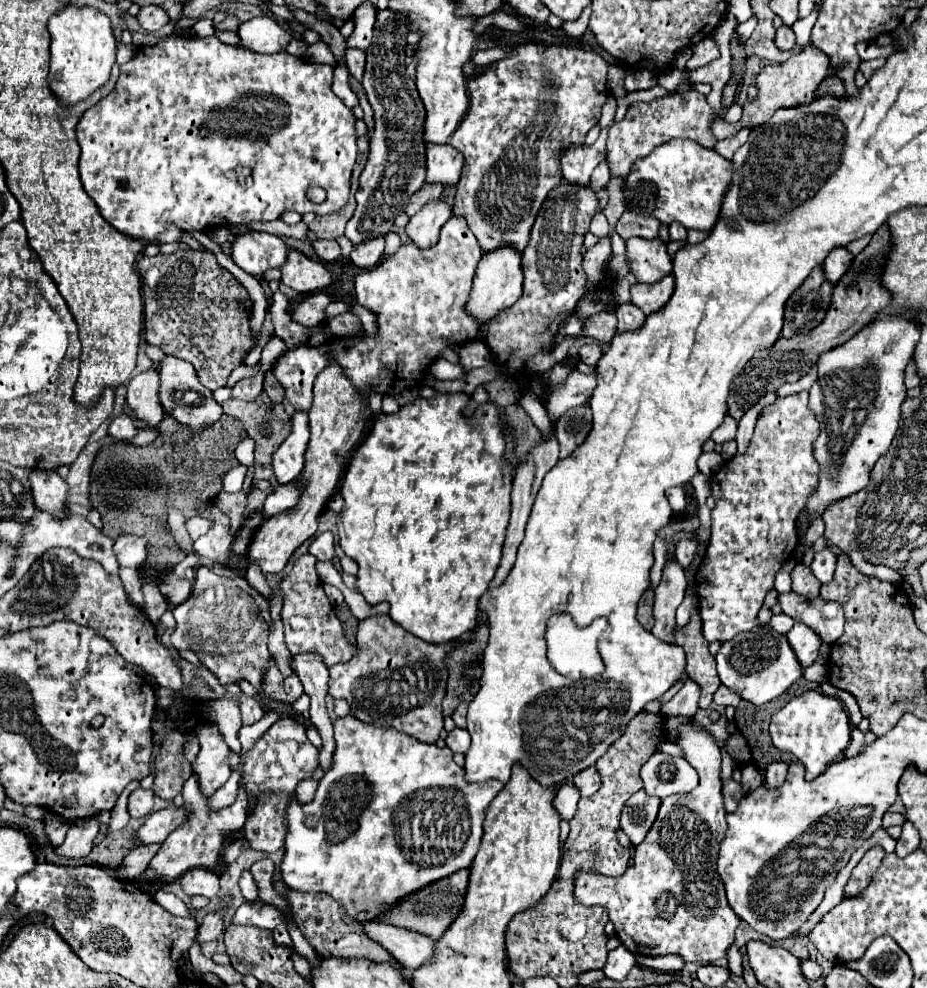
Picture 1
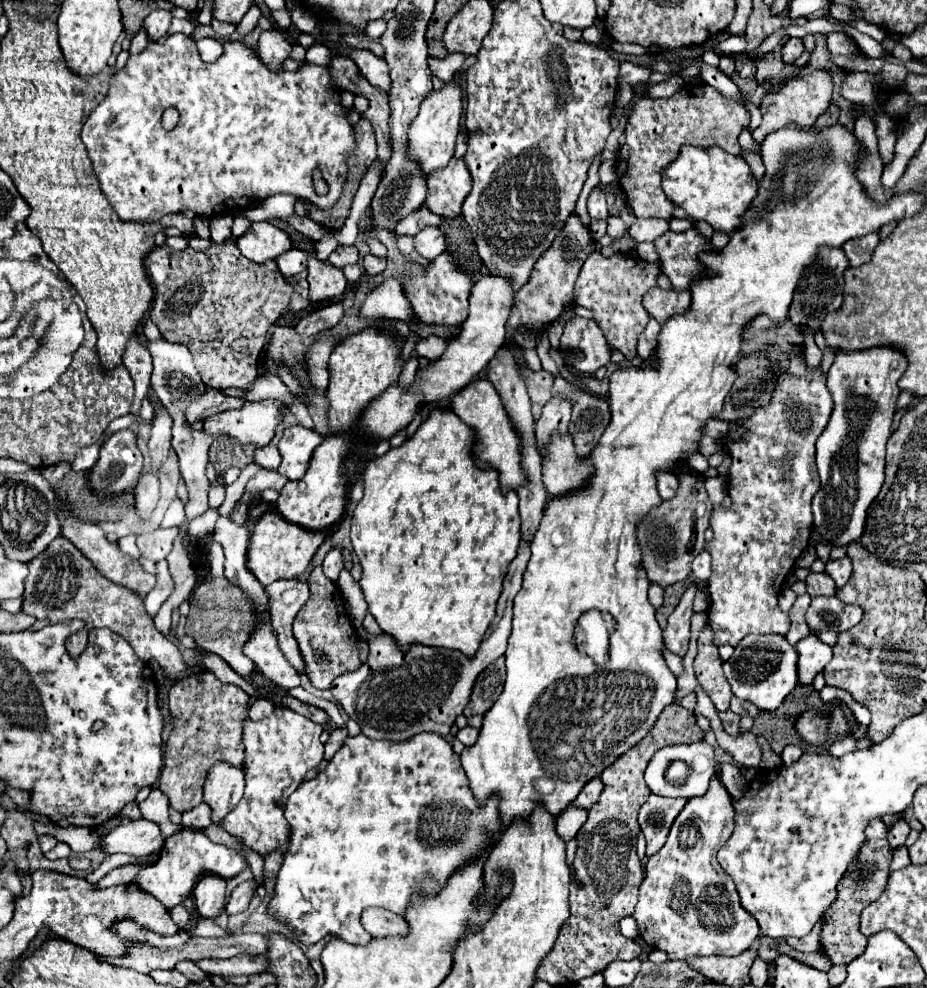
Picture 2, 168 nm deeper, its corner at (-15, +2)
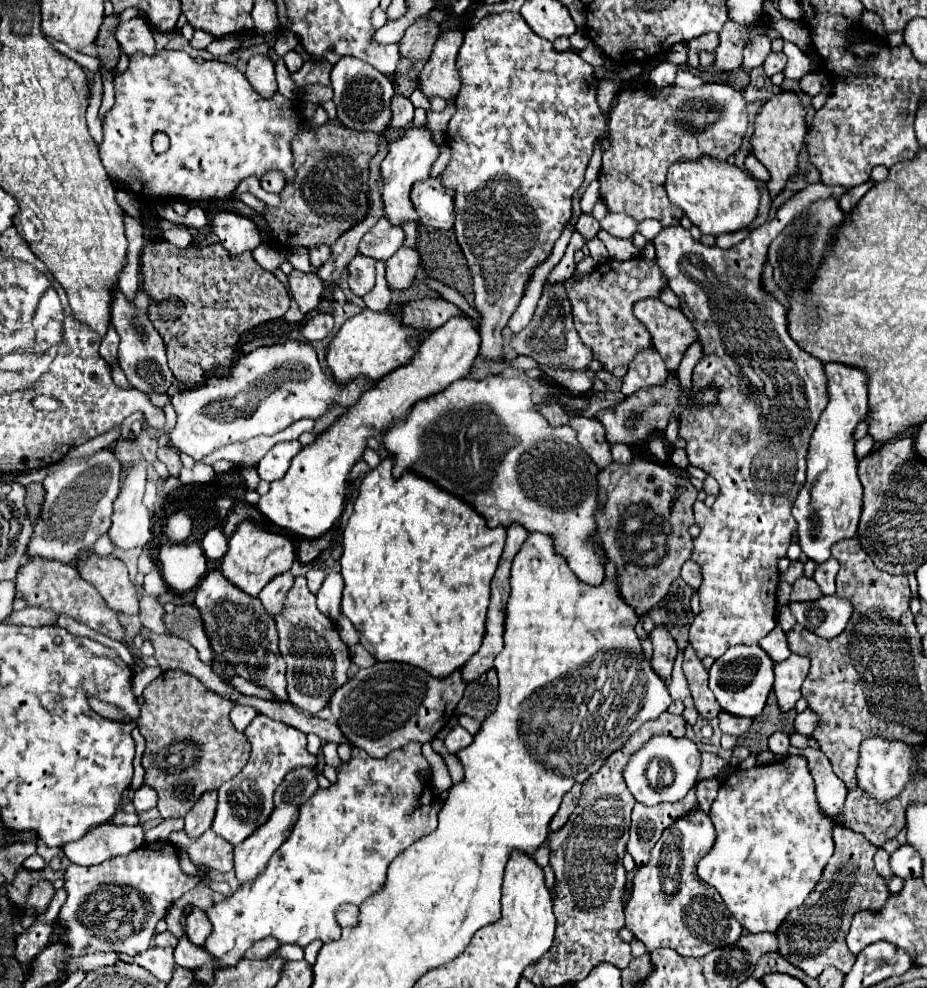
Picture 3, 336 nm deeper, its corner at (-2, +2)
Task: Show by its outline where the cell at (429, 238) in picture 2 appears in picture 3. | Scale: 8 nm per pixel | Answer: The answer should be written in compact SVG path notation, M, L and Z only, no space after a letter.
M401 246L395 256L391 256L387 260L387 282L391 288L397 288L397 290L403 290L407 288L415 274L417 274L417 268L419 268L419 262L421 262L421 254L417 250L417 246Z

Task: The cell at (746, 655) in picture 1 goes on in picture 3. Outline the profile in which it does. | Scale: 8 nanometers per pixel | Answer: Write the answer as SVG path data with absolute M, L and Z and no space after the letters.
M759 644L731 646L721 658L713 662L709 670L709 686L725 712L755 718L763 712L767 696L773 688L773 660Z

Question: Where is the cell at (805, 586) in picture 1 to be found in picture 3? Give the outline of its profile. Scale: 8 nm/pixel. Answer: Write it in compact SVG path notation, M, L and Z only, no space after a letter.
M801 576L799 580L795 580L793 584L793 594L791 594L791 602L809 602L815 598L821 598L823 592L819 588L819 584L813 578Z

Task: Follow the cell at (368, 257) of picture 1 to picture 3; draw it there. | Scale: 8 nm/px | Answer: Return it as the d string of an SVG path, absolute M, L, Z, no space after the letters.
M357 254L349 264L349 286L353 294L365 296L375 286L375 260Z

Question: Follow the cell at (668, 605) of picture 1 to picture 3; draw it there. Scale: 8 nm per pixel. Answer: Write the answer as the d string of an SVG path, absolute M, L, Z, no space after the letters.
M655 626L653 632L649 634L649 640L653 644L653 660L651 666L653 670L661 676L661 678L669 678L671 676L671 668L673 668L673 660L677 654L677 644L673 640L673 636L669 634L667 626Z

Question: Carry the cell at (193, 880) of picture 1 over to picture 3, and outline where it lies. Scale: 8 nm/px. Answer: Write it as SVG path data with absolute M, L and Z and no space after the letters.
M191 906L185 926L187 926L187 936L195 946L201 946L207 940L207 936L211 934L211 922L209 922L205 910L199 906Z

